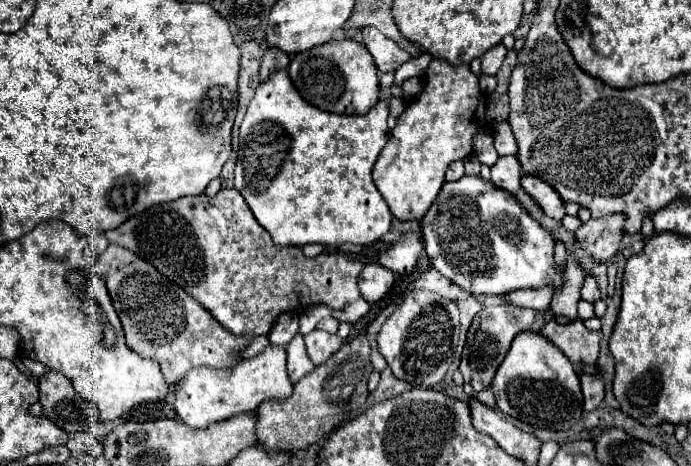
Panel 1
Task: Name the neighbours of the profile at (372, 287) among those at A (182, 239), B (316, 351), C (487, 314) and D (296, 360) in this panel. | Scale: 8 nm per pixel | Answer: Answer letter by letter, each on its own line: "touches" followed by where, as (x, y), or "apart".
A: touches (358, 280)
B: apart
C: apart
D: apart

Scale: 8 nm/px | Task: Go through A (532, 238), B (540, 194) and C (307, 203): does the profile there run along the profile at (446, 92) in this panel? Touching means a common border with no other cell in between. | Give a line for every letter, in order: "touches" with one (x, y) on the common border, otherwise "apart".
A: touches (433, 201)
B: apart
C: touches (373, 179)

